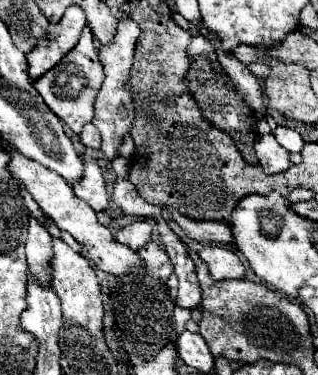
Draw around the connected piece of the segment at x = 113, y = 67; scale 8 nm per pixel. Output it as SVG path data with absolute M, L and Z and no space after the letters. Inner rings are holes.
M122 16L122 18L118 18L118 28L116 28L112 42L106 46L100 46L100 60L102 60L106 78L104 78L104 84L102 84L100 94L96 98L96 104L94 104L96 114L94 114L92 122L102 136L102 148L100 150L104 152L106 160L112 160L118 156L120 140L124 134L130 132L130 126L132 126L134 104L132 104L132 94L128 90L128 74L132 68L132 56L134 56L134 46L136 46L138 36L140 36L138 22L132 20L130 16Z

